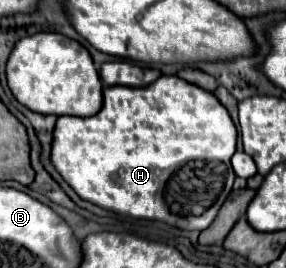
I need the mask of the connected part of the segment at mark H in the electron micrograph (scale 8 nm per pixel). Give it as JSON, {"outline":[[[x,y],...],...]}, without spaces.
{"outline":[[[160,76],[144,88],[108,86],[104,106],[90,118],[60,116],[52,134],[50,162],[82,198],[116,214],[160,220],[180,230],[206,230],[234,184],[230,158],[236,152],[236,126],[212,92],[178,76]]]}

